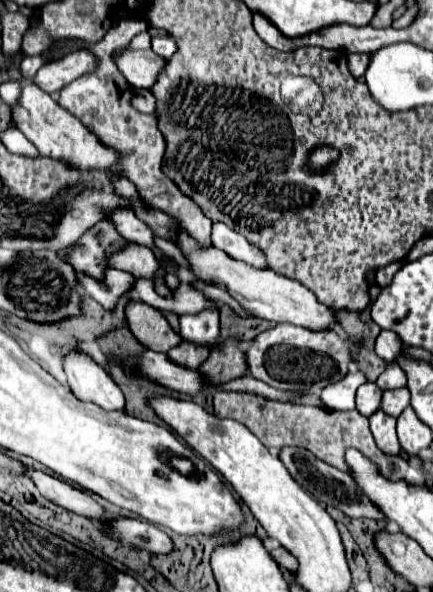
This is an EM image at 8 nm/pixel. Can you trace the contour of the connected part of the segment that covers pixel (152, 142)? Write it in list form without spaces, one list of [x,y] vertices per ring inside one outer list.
[[[127,16],[127,18],[121,18],[105,34],[105,38],[97,44],[85,44],[81,40],[65,40],[65,42],[52,44],[42,54],[53,61],[66,56],[67,52],[73,52],[79,48],[89,48],[95,56],[99,56],[99,66],[93,74],[81,76],[79,80],[75,80],[73,84],[67,84],[59,92],[59,104],[65,110],[69,110],[73,116],[77,116],[103,144],[113,146],[115,150],[119,150],[123,154],[123,160],[117,166],[117,170],[121,174],[127,174],[127,178],[137,184],[137,190],[147,204],[175,216],[179,226],[185,228],[199,244],[209,246],[211,244],[211,240],[209,240],[211,220],[201,212],[199,206],[195,206],[195,202],[189,196],[183,196],[183,192],[179,192],[179,188],[175,188],[173,180],[161,168],[163,154],[165,154],[165,140],[163,140],[163,134],[159,134],[157,116],[143,114],[131,104],[133,88],[131,88],[131,84],[127,84],[127,78],[119,72],[119,68],[115,66],[113,60],[109,60],[111,56],[107,54],[107,46],[127,46],[135,34],[145,32],[145,30],[147,30],[147,22],[143,18]]]

